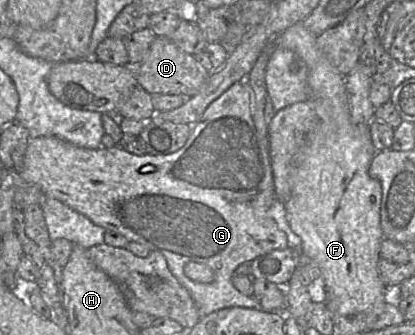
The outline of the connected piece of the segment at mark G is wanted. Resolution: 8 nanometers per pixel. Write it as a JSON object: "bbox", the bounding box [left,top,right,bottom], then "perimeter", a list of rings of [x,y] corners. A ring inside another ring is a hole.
{"bbox":[19,78,290,317],"perimeter":[[[242,78],[233,83],[217,99],[211,102],[200,119],[192,125],[191,129],[191,134],[185,145],[178,151],[168,155],[152,155],[148,153],[136,155],[117,145],[111,148],[103,146],[96,149],[83,148],[55,136],[30,138],[19,177],[24,183],[37,186],[45,196],[59,200],[71,209],[83,214],[94,224],[104,228],[106,231],[117,232],[128,239],[128,241],[140,243],[151,251],[162,253],[171,273],[191,294],[201,317],[228,307],[261,308],[253,295],[246,296],[233,286],[231,278],[234,275],[234,270],[242,263],[250,263],[258,256],[273,250],[284,249],[290,245],[287,234],[278,228],[271,215],[271,206],[276,199],[271,158],[269,150],[260,140],[253,121],[252,91],[247,79]],[[188,262],[200,262],[209,266],[214,272],[214,280],[210,283],[201,283],[187,277],[183,269]]]}

